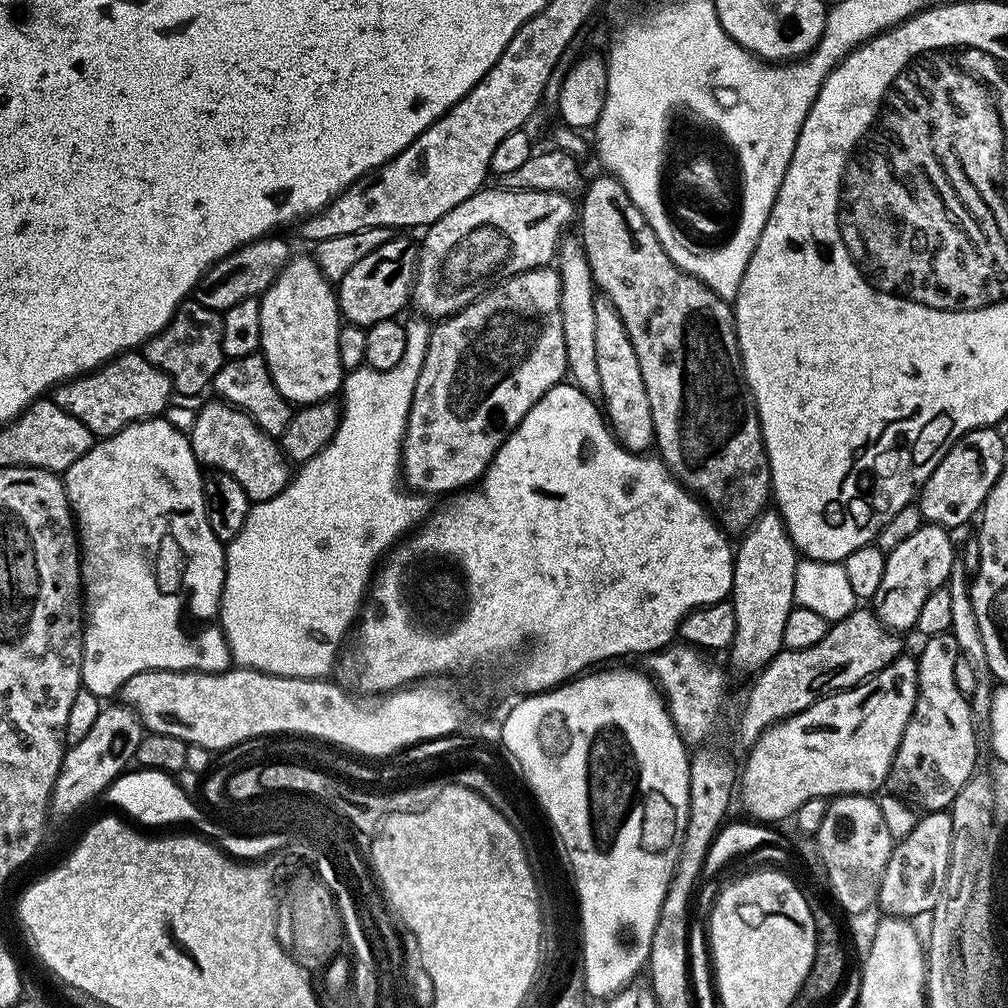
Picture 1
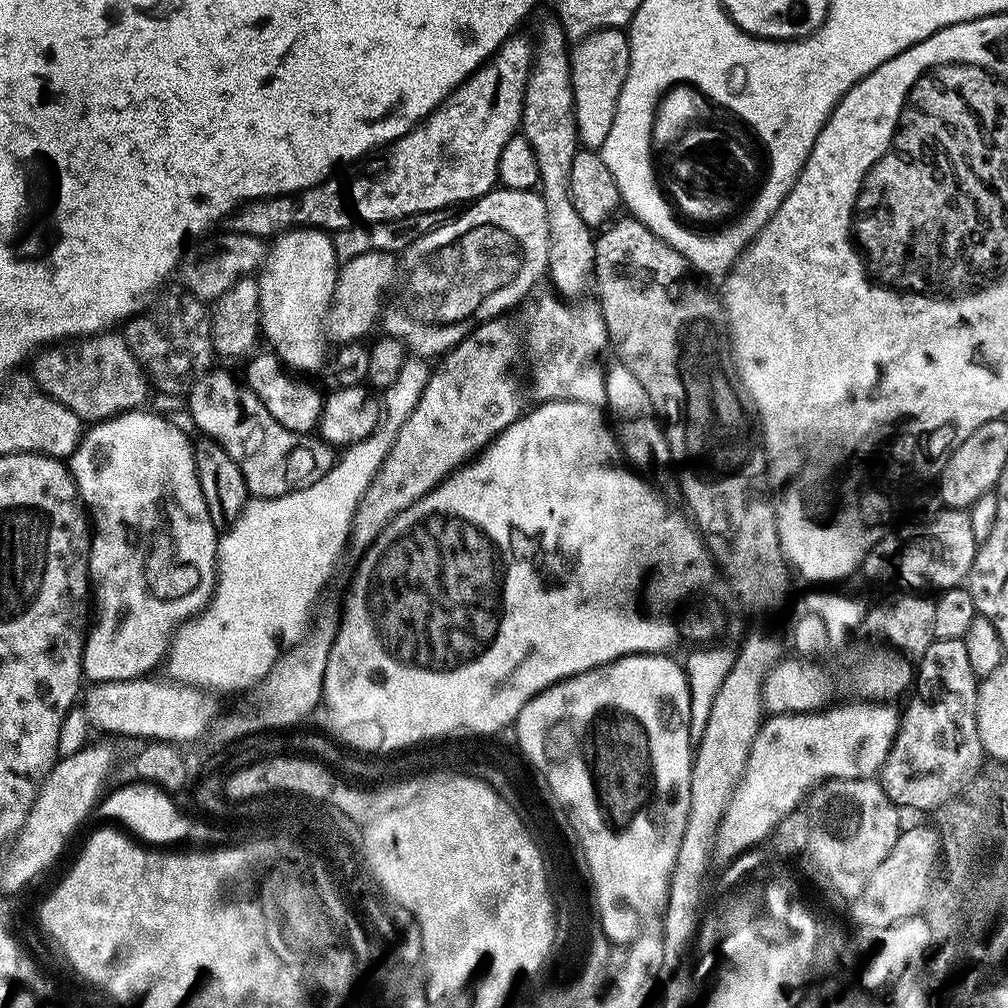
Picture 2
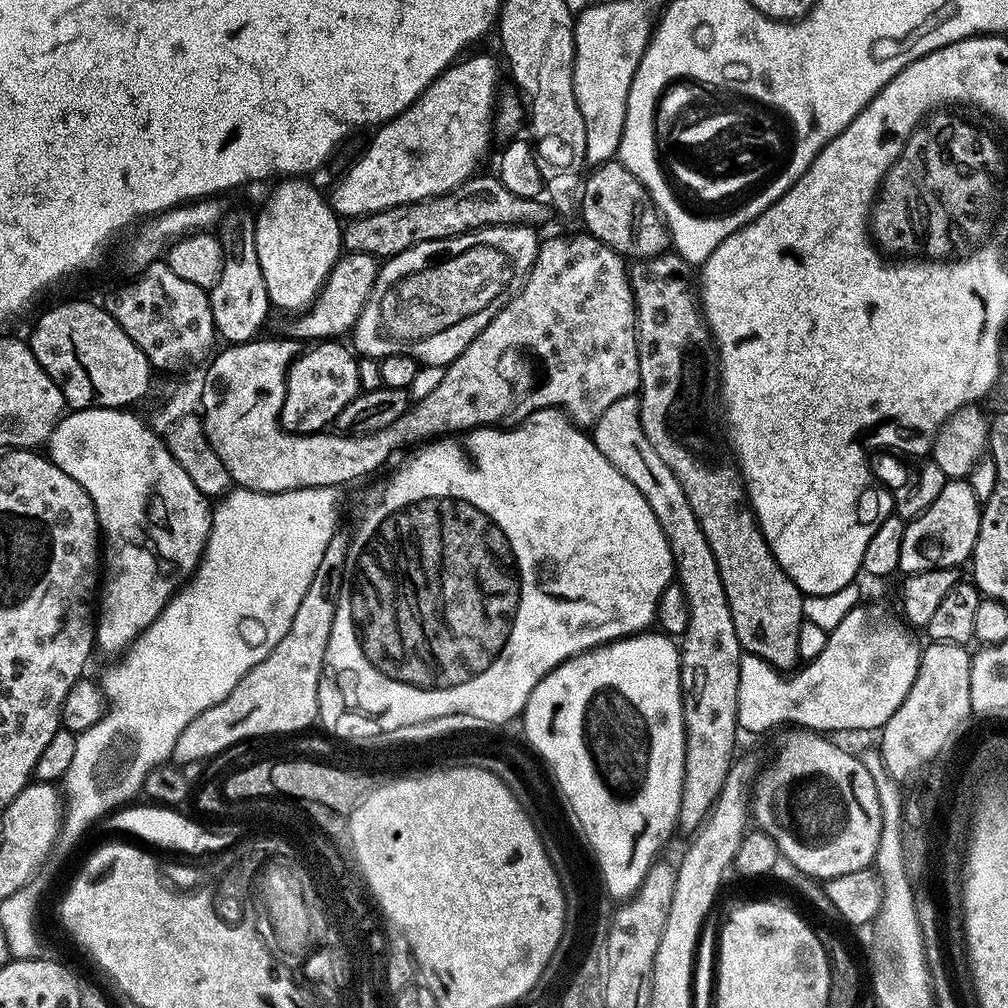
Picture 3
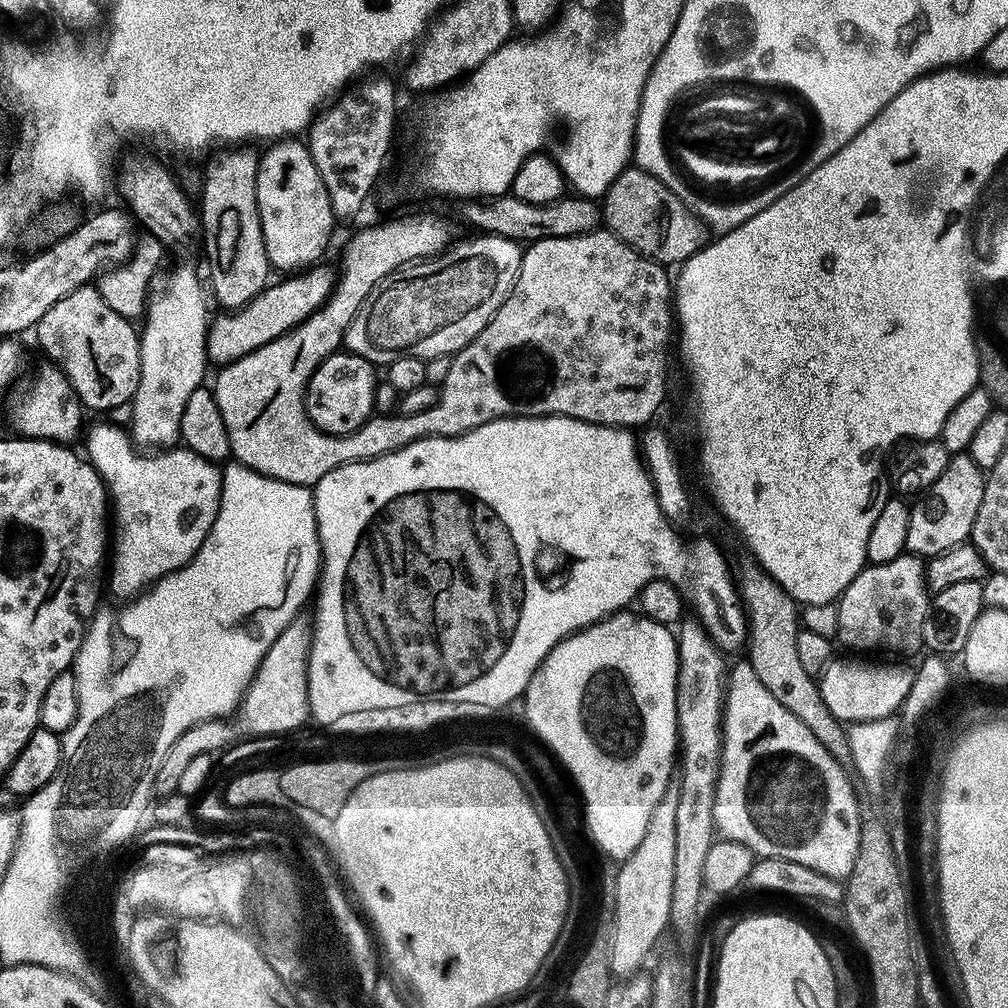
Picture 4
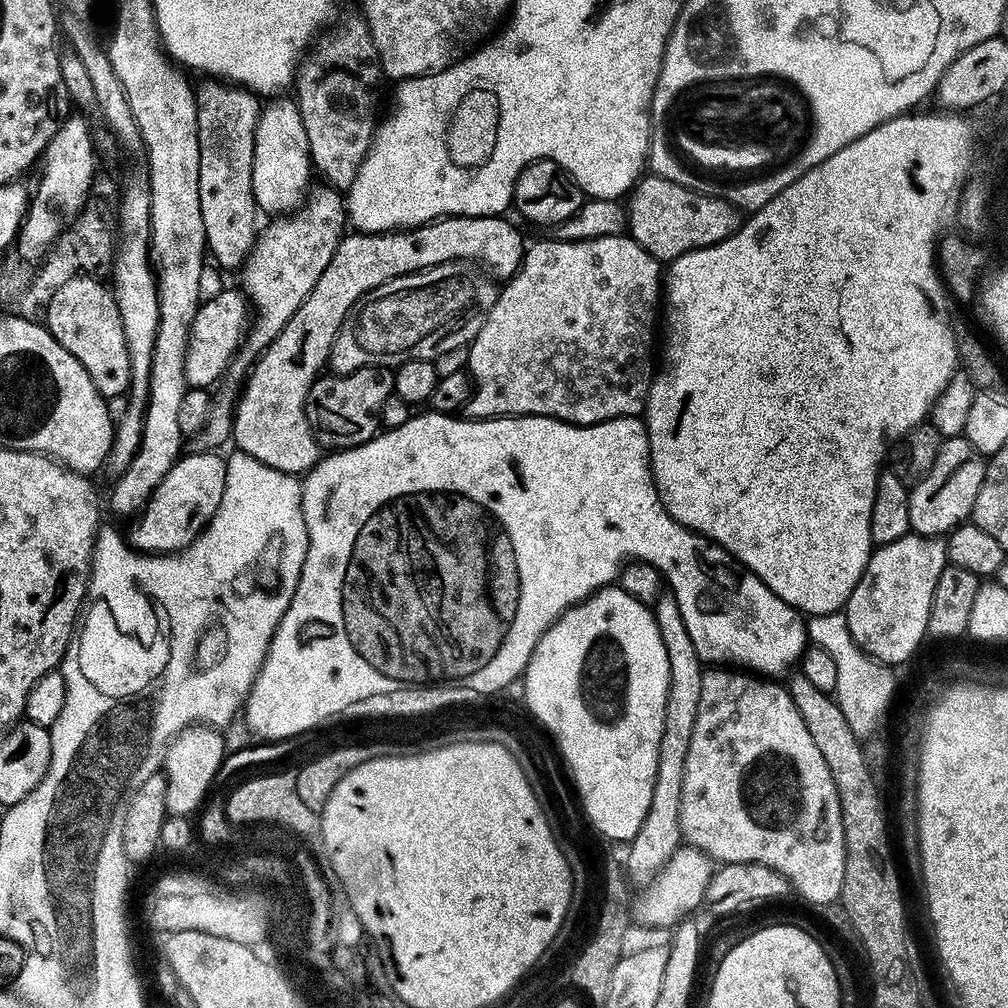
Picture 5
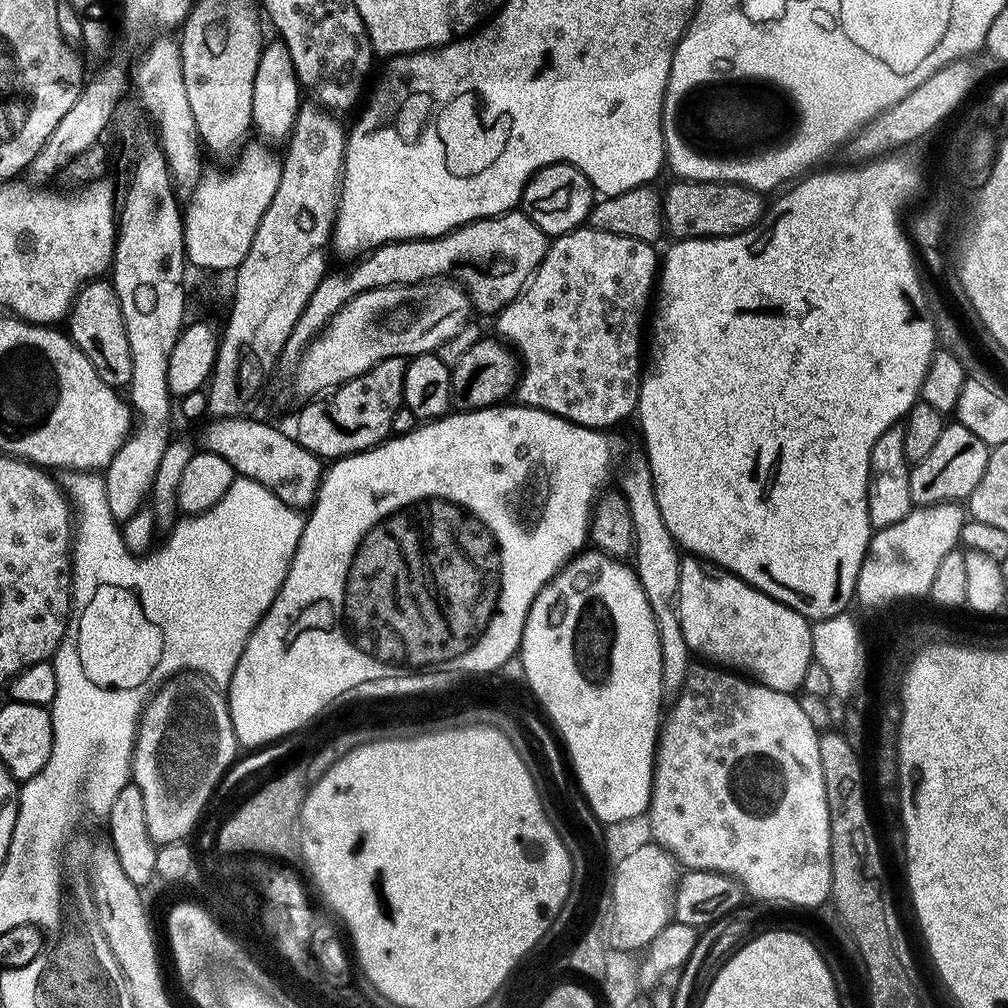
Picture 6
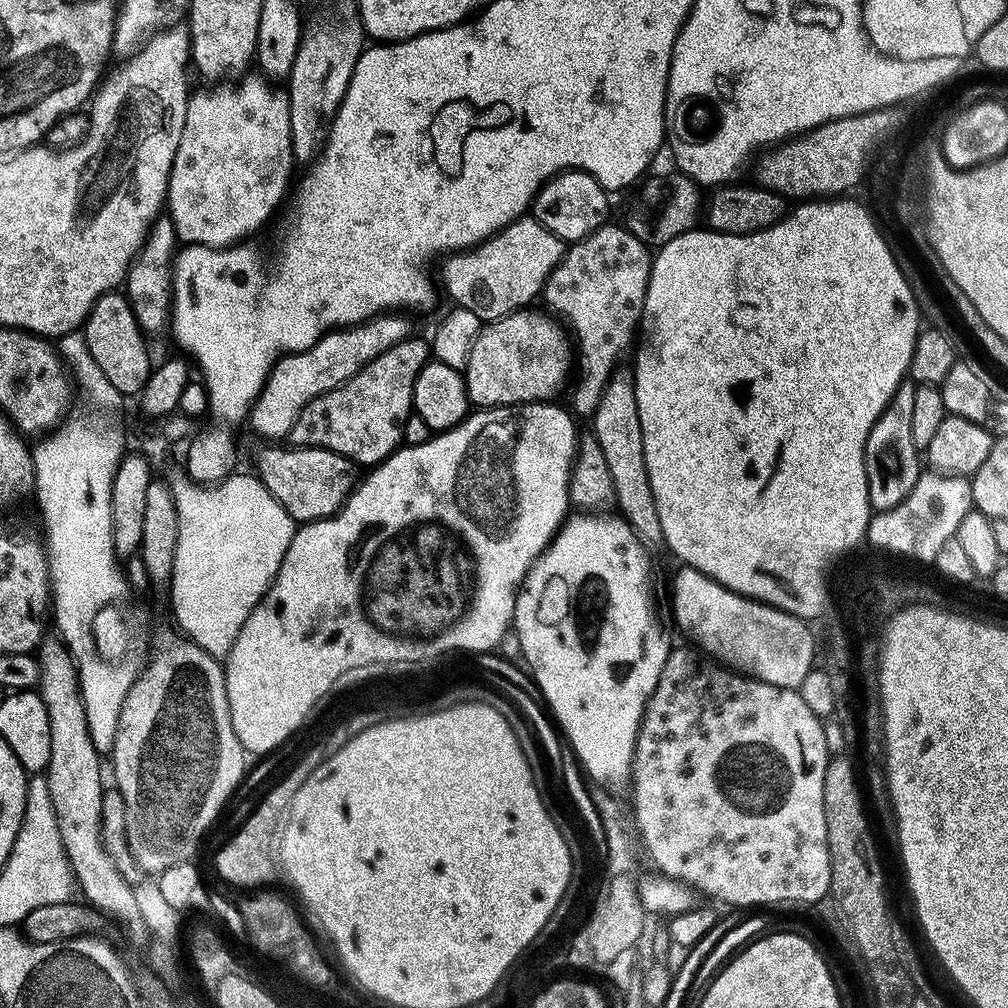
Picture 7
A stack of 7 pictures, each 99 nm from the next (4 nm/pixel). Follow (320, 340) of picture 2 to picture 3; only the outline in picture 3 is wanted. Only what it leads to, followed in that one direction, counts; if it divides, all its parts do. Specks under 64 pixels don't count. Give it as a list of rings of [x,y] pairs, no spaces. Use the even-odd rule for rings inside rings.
[[[284,178],[268,196],[264,209],[254,216],[254,246],[257,248],[258,264],[266,280],[266,291],[273,309],[281,308],[288,314],[299,314],[316,299],[324,279],[330,274],[342,255],[342,220],[332,211],[332,205],[309,181],[304,178]]]

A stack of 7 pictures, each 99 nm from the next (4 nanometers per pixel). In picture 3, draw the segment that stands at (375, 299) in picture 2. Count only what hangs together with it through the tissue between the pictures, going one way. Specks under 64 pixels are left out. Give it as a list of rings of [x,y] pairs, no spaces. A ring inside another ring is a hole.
[[[344,252],[340,259],[330,270],[330,274],[324,279],[324,284],[320,288],[316,299],[299,313],[288,324],[287,335],[297,342],[323,342],[333,338],[344,338],[344,335],[351,330],[352,327],[361,323],[364,307],[370,298],[370,290],[374,290],[374,282],[376,281],[376,273],[378,271],[377,257],[370,254],[362,254],[361,252]]]

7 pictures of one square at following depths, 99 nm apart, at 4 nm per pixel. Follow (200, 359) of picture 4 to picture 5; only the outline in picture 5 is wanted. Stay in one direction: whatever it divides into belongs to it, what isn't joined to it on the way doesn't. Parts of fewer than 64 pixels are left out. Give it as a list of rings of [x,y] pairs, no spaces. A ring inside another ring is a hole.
[[[166,274],[158,282],[160,302],[160,326],[156,336],[155,352],[152,355],[152,375],[149,378],[149,394],[147,407],[144,410],[144,425],[141,430],[141,442],[130,466],[119,475],[116,485],[112,488],[112,508],[120,516],[132,516],[143,512],[145,504],[151,500],[154,490],[166,478],[166,474],[181,459],[180,443],[186,440],[183,430],[178,426],[178,405],[186,391],[184,383],[184,349],[188,347],[188,333],[196,309],[202,303],[200,296],[200,276],[187,274]]]

